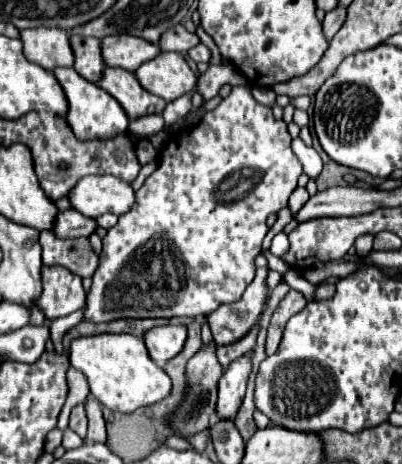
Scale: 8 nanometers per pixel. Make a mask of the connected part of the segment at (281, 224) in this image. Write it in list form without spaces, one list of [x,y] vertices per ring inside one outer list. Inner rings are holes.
[[[283,208],[281,212],[279,212],[279,218],[277,218],[277,222],[269,228],[269,232],[267,232],[267,236],[265,236],[265,240],[263,240],[263,250],[269,250],[269,246],[271,246],[271,240],[273,240],[273,236],[275,234],[279,234],[283,228],[285,228],[285,224],[289,224],[291,222],[291,212],[287,210],[287,208]]]

